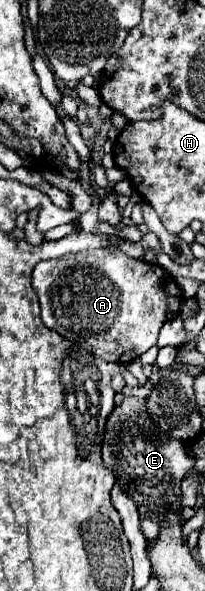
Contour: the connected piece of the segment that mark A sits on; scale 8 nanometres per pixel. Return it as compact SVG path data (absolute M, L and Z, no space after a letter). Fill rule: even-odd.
M109 249L69 253L59 259L39 261L33 271L33 289L39 297L41 319L47 329L57 331L73 343L89 345L95 357L111 363L129 363L151 349L157 343L163 323L173 321L181 313L185 301L175 277L171 277L163 267L131 259L125 253L113 253Z

